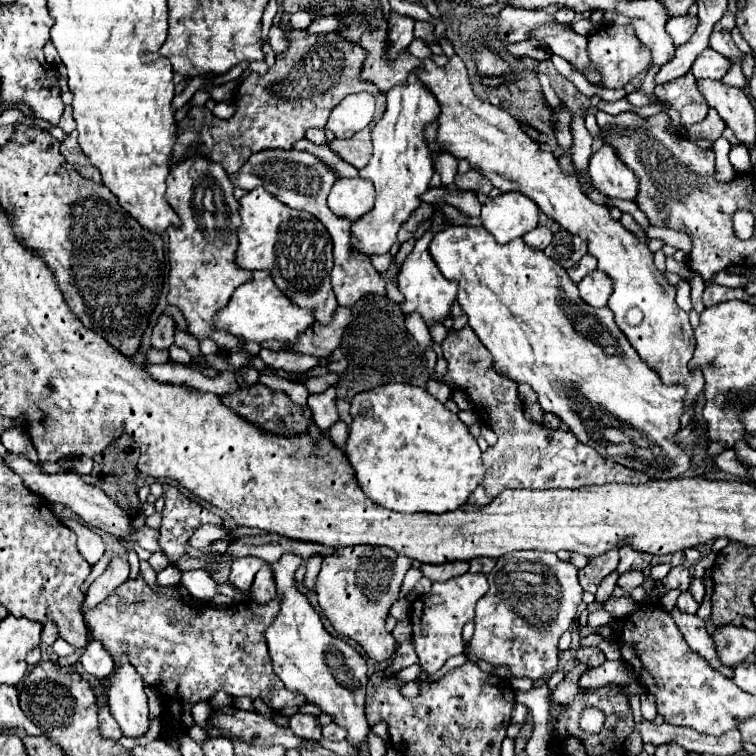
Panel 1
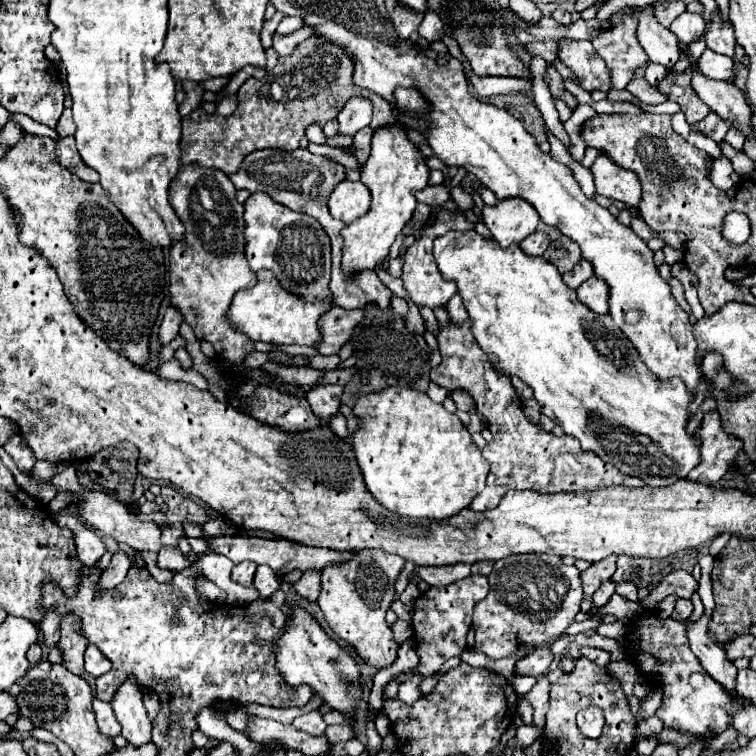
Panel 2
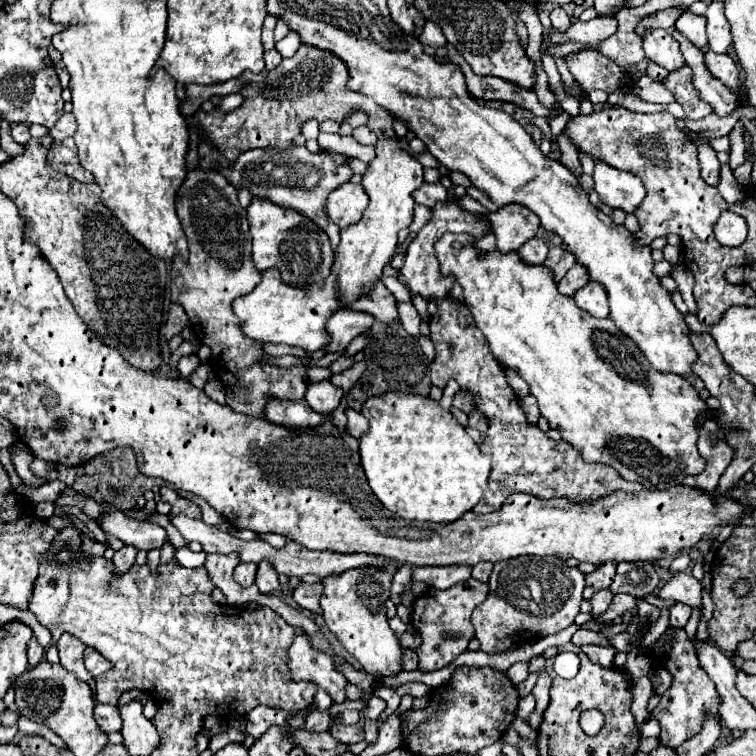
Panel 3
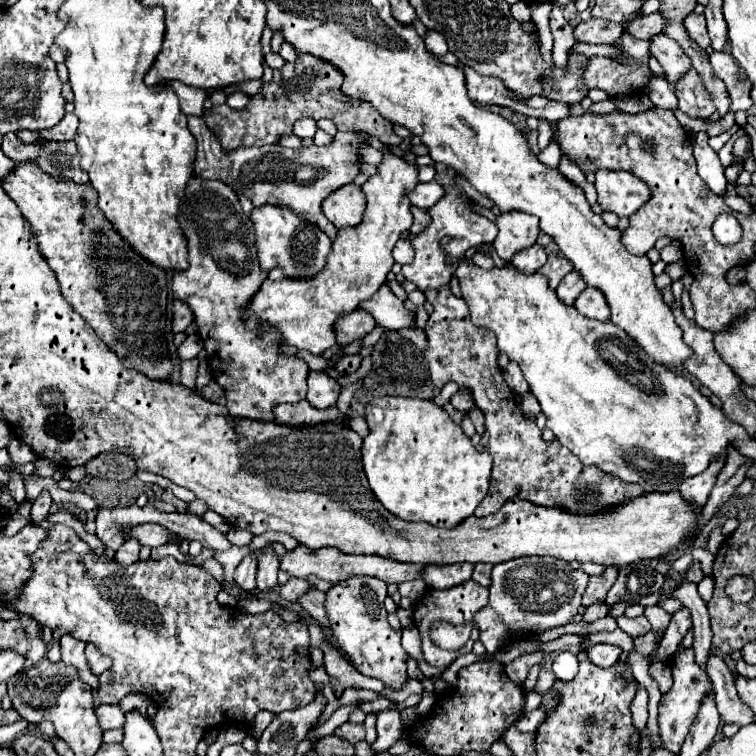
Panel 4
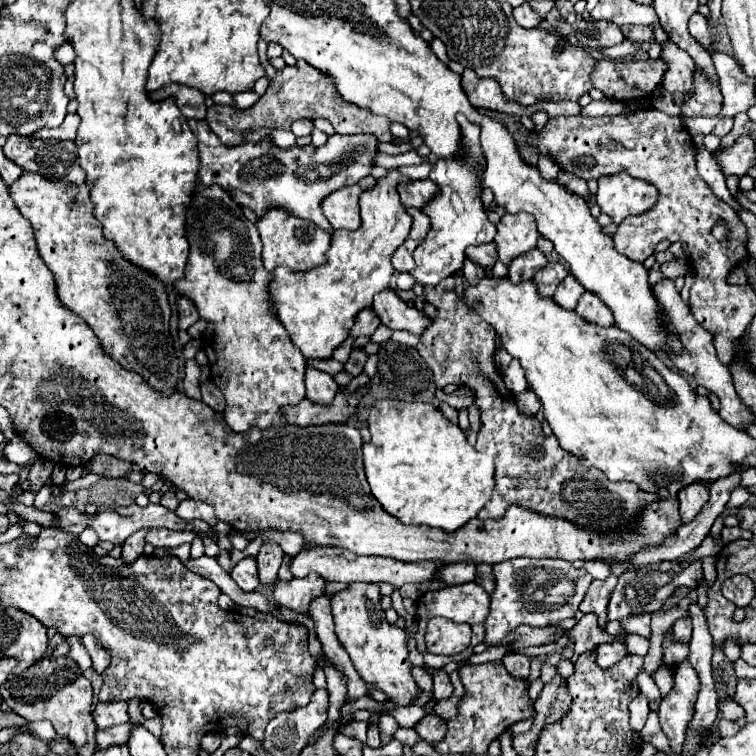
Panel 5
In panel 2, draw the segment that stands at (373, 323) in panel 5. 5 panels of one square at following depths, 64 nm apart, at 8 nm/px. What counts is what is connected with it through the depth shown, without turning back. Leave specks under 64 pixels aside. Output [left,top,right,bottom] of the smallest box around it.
[314,306,364,356]

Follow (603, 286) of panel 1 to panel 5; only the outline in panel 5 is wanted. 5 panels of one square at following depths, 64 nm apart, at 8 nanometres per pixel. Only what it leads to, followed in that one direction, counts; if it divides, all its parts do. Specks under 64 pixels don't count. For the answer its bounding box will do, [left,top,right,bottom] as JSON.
[576,292,614,326]

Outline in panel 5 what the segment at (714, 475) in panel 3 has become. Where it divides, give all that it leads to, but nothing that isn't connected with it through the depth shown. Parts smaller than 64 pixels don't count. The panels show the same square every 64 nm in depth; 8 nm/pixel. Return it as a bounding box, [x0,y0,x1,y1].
[678,484,710,522]

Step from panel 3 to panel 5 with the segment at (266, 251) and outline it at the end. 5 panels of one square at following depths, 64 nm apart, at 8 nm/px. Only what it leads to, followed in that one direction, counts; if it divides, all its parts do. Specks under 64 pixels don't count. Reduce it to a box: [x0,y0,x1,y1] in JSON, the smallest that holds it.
[256,208,330,272]

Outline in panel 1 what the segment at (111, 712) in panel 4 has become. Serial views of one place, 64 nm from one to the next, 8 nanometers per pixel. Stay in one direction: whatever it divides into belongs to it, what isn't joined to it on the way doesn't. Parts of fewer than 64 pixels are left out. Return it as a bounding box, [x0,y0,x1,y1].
[98,704,122,740]

